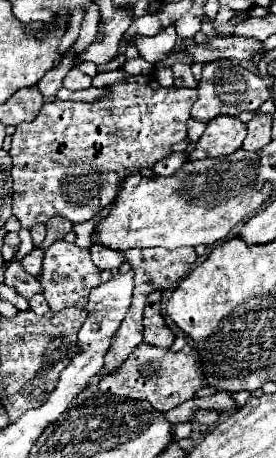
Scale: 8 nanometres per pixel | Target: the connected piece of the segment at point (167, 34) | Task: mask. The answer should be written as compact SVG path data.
M169 25L167 29L163 29L163 31L157 33L155 37L149 37L149 39L133 37L131 41L137 43L139 53L141 53L141 57L143 57L145 61L157 65L157 63L161 63L161 61L167 57L167 53L173 49L173 45L175 45L175 41L177 41L177 31L175 31L173 25Z

